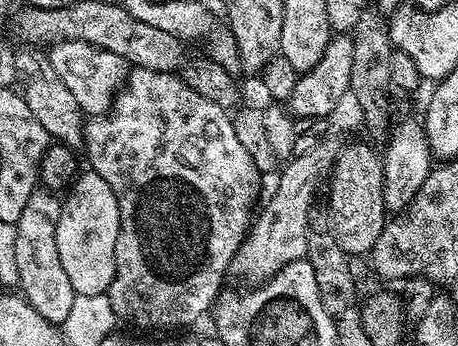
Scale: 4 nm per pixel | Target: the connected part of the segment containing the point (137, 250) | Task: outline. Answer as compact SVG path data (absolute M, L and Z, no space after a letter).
M134 67L129 70L124 84L117 90L109 114L99 116L85 126L84 157L85 153L90 160L89 168L112 187L116 203L120 207L120 235L116 239L116 275L112 279L108 294L115 318L119 322L131 321L142 329L182 329L185 325L186 328L193 326L194 321L200 319L200 315L215 308L223 292L222 280L228 277L234 253L242 245L242 240L252 225L254 200L258 197L260 174L248 151L244 151L240 139L236 139L231 114L216 107L216 103L209 99L204 99L204 95L196 95L196 91L192 91L192 87L188 87L188 83L184 83L181 76L174 73L153 73Z

